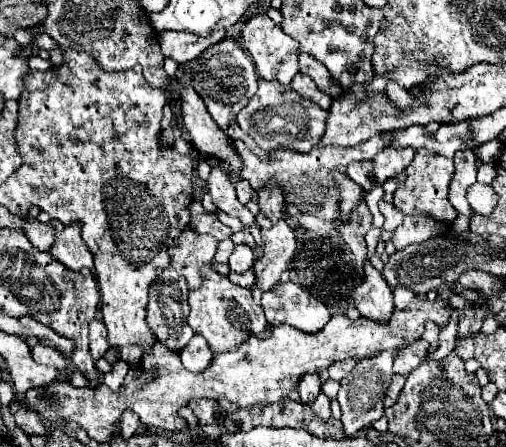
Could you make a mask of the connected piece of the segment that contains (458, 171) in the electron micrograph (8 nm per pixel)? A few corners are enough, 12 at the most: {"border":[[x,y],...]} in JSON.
{"border":[[455,152],[449,200],[459,212],[453,234],[467,234],[473,210],[465,192],[475,184],[477,156]]}

